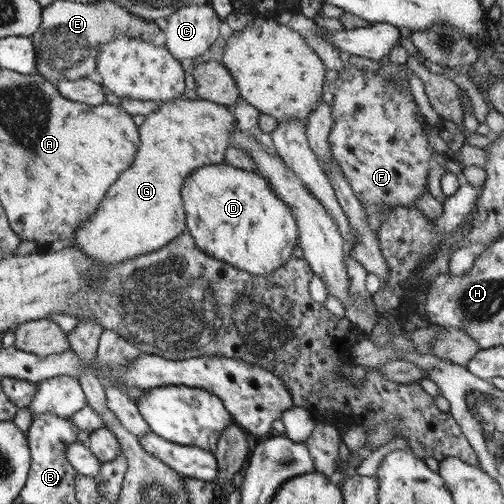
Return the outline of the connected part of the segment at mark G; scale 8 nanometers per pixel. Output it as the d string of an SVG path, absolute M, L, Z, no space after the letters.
M191 95L159 103L155 111L144 118L138 129L139 146L133 162L113 182L99 202L95 214L81 222L73 232L71 246L81 249L99 265L115 265L129 257L156 251L165 246L185 229L185 217L180 189L189 173L196 168L216 165L223 161L223 152L231 146L231 130L236 118L229 106L203 99L191 99Z

